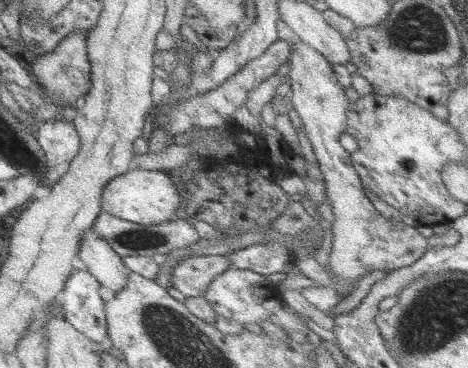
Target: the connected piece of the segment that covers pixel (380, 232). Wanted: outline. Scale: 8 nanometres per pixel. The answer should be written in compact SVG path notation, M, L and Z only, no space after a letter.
M300 41L291 45L285 64L291 84L287 97L301 120L300 128L324 180L324 193L333 214L331 251L326 268L334 289L339 296L345 297L356 288L358 276L373 270L392 271L413 264L428 248L427 241L415 227L400 220L383 218L367 200L358 174L350 165L350 154L339 143L339 136L346 127L346 110L350 102L344 87L335 79L331 64Z

